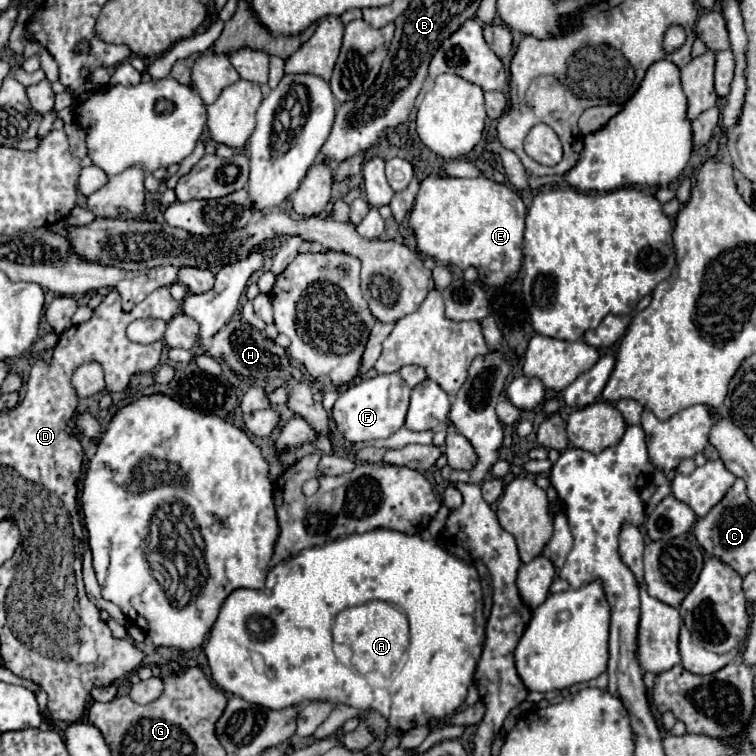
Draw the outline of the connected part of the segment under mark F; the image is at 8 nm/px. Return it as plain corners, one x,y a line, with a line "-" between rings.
380,373
372,379
364,379
360,383
350,385
346,391
340,393
338,401
334,403
334,423
338,433
348,443
370,441
370,439
388,439
394,435
406,419
408,401
412,389
400,379
398,373

